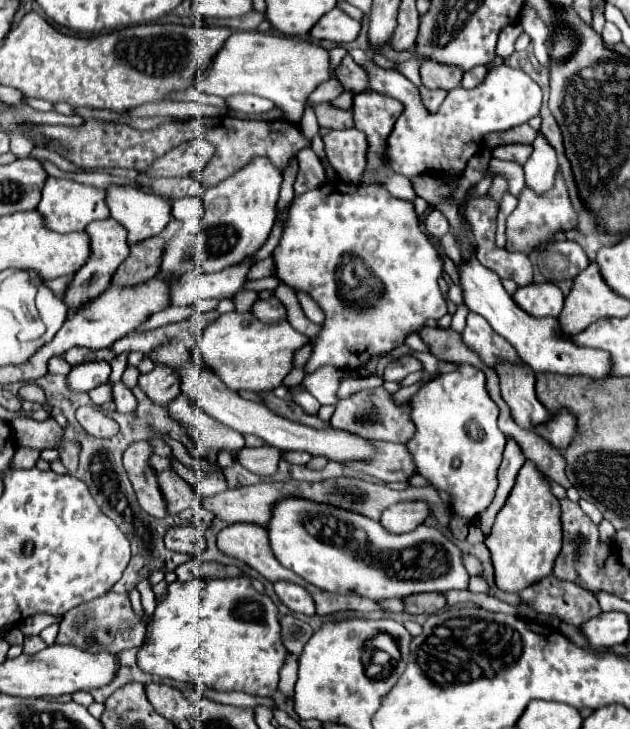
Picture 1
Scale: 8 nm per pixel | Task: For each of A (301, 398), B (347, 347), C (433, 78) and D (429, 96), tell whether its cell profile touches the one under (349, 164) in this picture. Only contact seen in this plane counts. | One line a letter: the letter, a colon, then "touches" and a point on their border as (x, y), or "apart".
A: apart
B: touches (348, 182)
C: apart
D: apart

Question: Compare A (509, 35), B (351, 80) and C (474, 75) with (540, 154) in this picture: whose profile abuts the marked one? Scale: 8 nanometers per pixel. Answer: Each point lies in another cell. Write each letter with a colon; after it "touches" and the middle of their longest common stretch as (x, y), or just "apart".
A: apart
B: apart
C: apart

